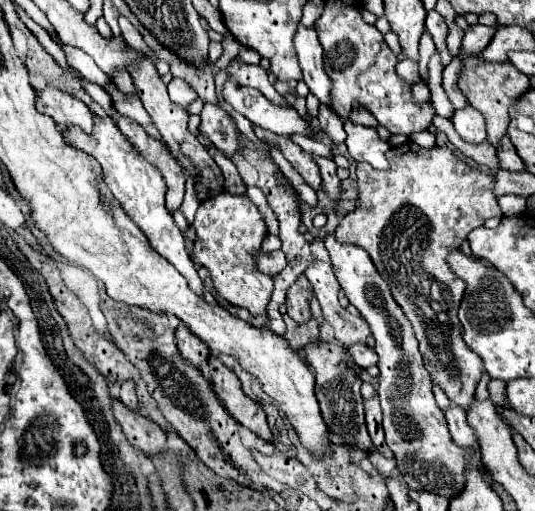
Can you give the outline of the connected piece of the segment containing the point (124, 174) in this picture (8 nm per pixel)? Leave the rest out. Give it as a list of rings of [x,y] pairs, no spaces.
[[[110,117],[96,119],[94,121],[94,133],[92,135],[86,135],[78,127],[72,127],[72,129],[68,129],[64,133],[64,137],[66,137],[66,141],[72,147],[78,147],[80,151],[92,155],[100,163],[100,167],[102,167],[102,179],[104,179],[106,187],[112,191],[114,199],[124,209],[124,213],[148,237],[148,241],[154,247],[154,251],[160,253],[166,261],[170,261],[178,269],[178,273],[182,277],[186,277],[186,281],[190,283],[190,289],[194,289],[194,293],[198,293],[200,297],[204,297],[204,281],[198,277],[198,271],[196,271],[194,263],[190,261],[190,255],[186,253],[184,237],[182,237],[180,229],[176,227],[172,215],[164,207],[166,183],[164,183],[160,171],[138,155],[138,151],[116,129],[116,123]]]

